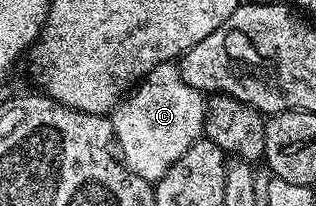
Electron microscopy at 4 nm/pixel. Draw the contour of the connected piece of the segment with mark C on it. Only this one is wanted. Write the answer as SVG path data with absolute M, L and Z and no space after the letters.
M163 64L152 68L152 72L148 72L148 76L143 78L112 111L116 150L126 169L139 174L151 184L157 183L158 179L168 172L168 168L172 168L172 164L176 164L176 160L180 160L180 156L188 152L190 145L203 137L206 104L207 99L203 91L184 84L177 65Z

